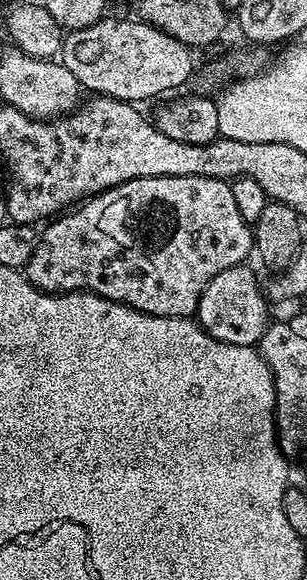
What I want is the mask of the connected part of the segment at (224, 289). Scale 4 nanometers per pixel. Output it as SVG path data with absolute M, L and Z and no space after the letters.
M242 265L223 269L223 273L211 277L207 289L203 289L203 297L199 297L195 319L208 335L215 337L215 341L227 345L257 347L265 328L271 322L268 305L262 284L261 287L257 284L256 273L249 265Z

